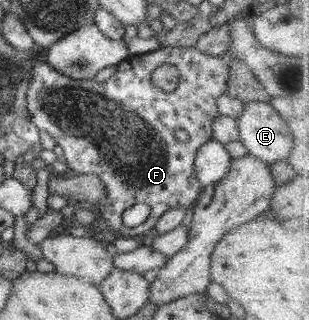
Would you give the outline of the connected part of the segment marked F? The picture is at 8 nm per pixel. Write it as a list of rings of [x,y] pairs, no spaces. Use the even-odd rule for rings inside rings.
[[[194,46],[161,47],[151,52],[129,55],[109,79],[98,82],[94,79],[75,80],[66,77],[39,55],[33,58],[31,82],[26,92],[26,115],[39,130],[49,133],[64,150],[62,158],[66,161],[70,174],[99,175],[105,187],[105,200],[98,207],[93,207],[102,224],[121,237],[146,234],[154,229],[158,218],[165,211],[190,207],[203,190],[199,179],[194,175],[194,160],[200,147],[214,140],[211,125],[213,119],[220,114],[216,100],[227,93],[228,65],[233,59],[237,57],[233,57],[229,50],[212,57]],[[164,64],[174,65],[178,70],[177,88],[170,93],[152,83],[151,73]],[[175,129],[184,129],[188,133],[186,143],[174,138],[172,132]],[[134,203],[149,205],[151,212],[142,225],[126,227],[122,219],[123,211]]]

